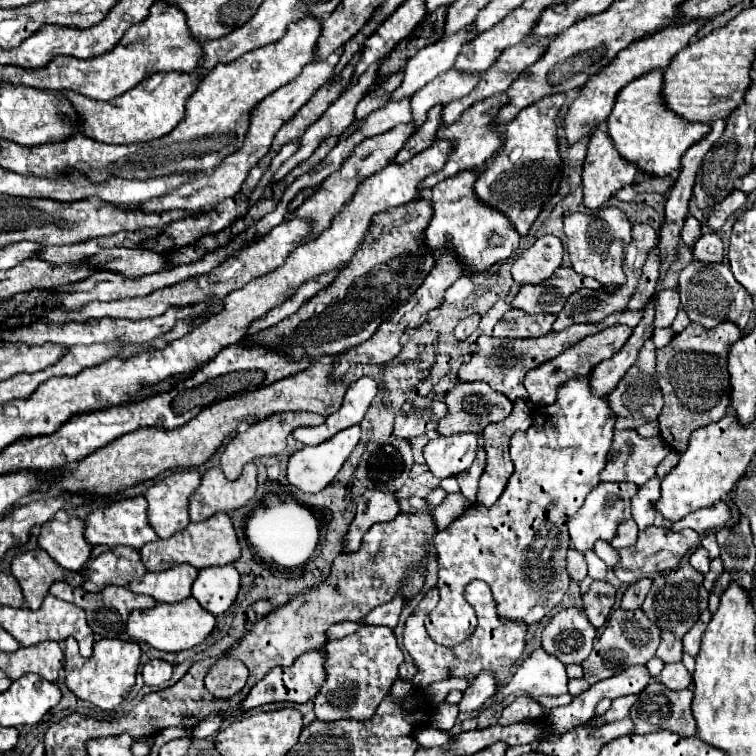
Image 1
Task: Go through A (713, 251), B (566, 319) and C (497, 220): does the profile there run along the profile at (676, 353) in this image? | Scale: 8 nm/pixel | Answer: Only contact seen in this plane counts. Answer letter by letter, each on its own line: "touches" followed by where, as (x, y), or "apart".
A: apart
B: apart
C: apart

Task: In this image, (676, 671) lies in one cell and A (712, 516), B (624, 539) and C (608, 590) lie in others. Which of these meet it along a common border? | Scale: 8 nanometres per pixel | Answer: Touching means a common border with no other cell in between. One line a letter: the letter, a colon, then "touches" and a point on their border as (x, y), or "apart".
A: apart
B: apart
C: apart

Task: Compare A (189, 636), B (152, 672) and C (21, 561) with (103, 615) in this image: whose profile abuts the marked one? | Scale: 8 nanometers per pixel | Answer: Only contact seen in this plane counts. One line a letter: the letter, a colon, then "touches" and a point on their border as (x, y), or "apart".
A: touches (134, 609)
B: apart
C: touches (63, 581)

